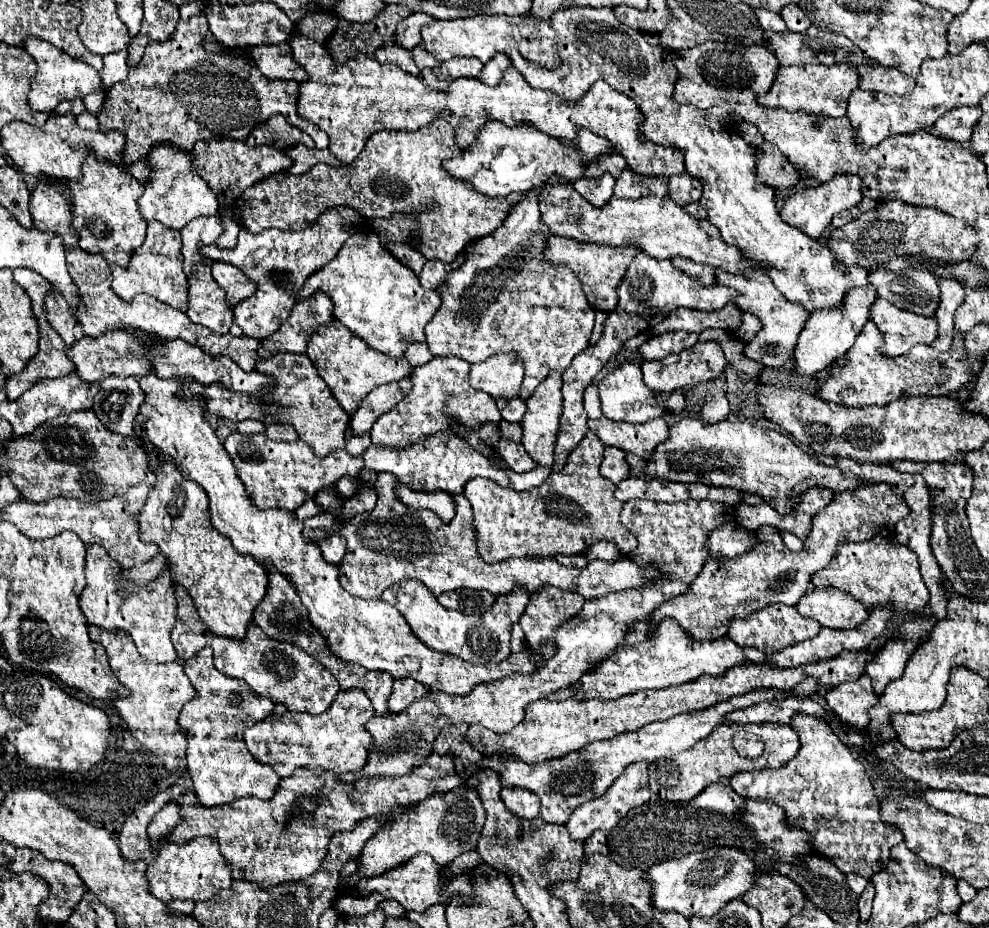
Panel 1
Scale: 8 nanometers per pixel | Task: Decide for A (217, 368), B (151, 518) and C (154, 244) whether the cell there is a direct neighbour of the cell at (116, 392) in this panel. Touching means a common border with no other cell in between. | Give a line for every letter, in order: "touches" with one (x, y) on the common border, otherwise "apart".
A: touches (119, 376)
B: apart
C: apart

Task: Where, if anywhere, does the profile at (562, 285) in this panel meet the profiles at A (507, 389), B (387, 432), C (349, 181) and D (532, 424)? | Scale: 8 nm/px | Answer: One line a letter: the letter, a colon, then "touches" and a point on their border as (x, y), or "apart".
A: touches (512, 354)
B: touches (455, 357)
C: touches (496, 227)
D: touches (542, 381)

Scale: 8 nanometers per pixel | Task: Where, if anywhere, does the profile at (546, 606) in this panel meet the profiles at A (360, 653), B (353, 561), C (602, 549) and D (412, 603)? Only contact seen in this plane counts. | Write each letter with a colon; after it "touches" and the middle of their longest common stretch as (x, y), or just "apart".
A: touches (535, 652)
B: touches (561, 589)
C: apart
D: touches (524, 609)

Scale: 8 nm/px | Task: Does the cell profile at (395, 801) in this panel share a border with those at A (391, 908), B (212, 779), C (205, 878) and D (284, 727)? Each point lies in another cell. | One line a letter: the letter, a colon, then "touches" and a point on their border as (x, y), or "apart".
A: apart
B: touches (234, 799)
C: touches (218, 846)
D: touches (311, 771)

